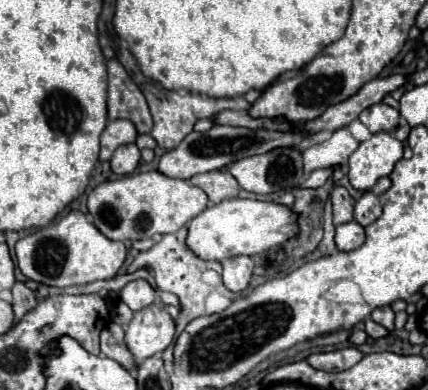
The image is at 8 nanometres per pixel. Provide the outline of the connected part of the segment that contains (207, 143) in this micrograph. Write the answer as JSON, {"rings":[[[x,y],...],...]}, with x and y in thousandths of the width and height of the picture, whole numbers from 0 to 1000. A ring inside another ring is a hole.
{"rings":[[[500,321],[481,341],[449,336],[411,382],[388,387],[374,403],[369,438],[383,444],[388,454],[444,459],[449,449],[481,444],[481,438],[500,438],[500,433],[519,433],[519,428],[533,428],[537,418],[547,418],[556,408],[589,403],[589,397],[607,397],[607,392],[626,392],[626,387],[636,387],[645,377],[687,377],[710,351],[720,351],[720,346],[706,341],[706,336],[654,341],[654,336],[626,336],[626,331],[575,331],[575,326]]]}

